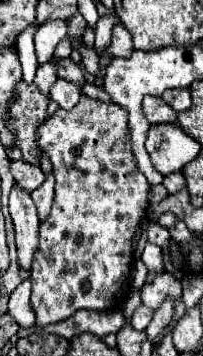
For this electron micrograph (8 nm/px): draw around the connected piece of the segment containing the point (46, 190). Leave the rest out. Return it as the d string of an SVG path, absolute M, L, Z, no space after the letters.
M49 173L45 177L43 185L31 193L31 197L35 201L35 207L37 207L37 213L39 213L41 219L47 217L47 213L49 213L49 209L53 205L53 185L55 185L55 177L53 177L53 173Z

